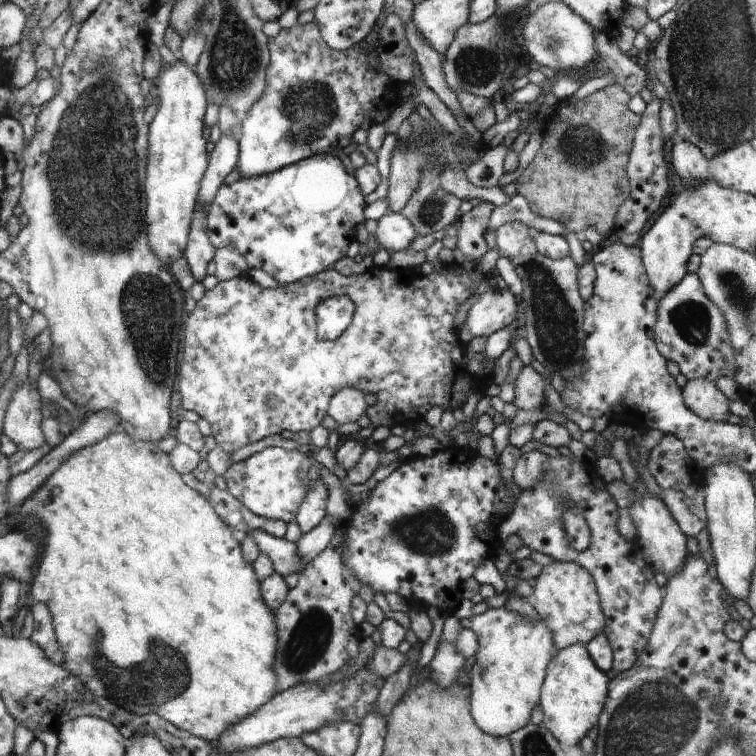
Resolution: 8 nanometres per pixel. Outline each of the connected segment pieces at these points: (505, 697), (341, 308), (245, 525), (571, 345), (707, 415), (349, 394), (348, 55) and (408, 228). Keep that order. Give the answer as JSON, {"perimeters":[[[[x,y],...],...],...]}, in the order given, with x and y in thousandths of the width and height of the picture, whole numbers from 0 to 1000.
{"perimeters":[[[[667,803],[657,806],[647,804],[640,812],[622,817],[622,833],[630,839],[635,860],[624,868],[622,884],[623,905],[623,946],[635,960],[635,966],[644,967],[655,975],[671,975],[683,966],[692,964],[701,956],[704,939],[714,931],[714,915],[722,897],[722,882],[730,870],[730,857],[734,852],[730,837],[720,821],[701,823],[685,810],[675,810]]],[[[460,392],[431,394],[418,406],[421,447],[426,451],[442,451],[466,426],[468,402]]],[[[284,642],[274,660],[284,672],[286,680],[307,700],[312,712],[329,708],[331,704],[339,704],[339,701],[368,712],[373,712],[378,706],[380,693],[377,690],[341,683],[331,677],[300,647],[292,648]]],[[[690,294],[665,296],[656,304],[655,311],[660,339],[677,347],[685,368],[690,370],[689,394],[696,402],[692,434],[705,474],[720,484],[728,497],[729,493],[738,495],[749,507],[767,500],[778,481],[772,474],[774,397],[765,384],[766,353],[754,339],[733,344],[714,336],[701,302]]],[[[909,503],[903,513],[903,528],[910,542],[931,556],[958,558],[960,550],[964,550],[963,526],[939,503]]],[[[455,513],[447,516],[438,526],[434,536],[434,548],[447,558],[448,562],[474,558],[476,550],[484,542],[481,520],[471,513]]],[[[394,28],[381,38],[372,38],[368,48],[357,49],[354,52],[354,63],[357,69],[357,85],[354,85],[354,93],[352,93],[352,116],[347,122],[347,130],[336,138],[333,146],[328,146],[325,151],[325,159],[319,160],[320,169],[317,169],[313,177],[313,188],[316,193],[315,217],[312,222],[315,226],[325,234],[343,233],[344,230],[357,230],[357,228],[365,228],[370,222],[384,220],[392,214],[401,213],[402,210],[418,206],[422,204],[435,204],[448,208],[452,198],[466,189],[466,177],[476,169],[481,163],[484,153],[488,148],[500,148],[500,146],[508,146],[513,148],[516,138],[521,138],[526,130],[529,130],[529,119],[524,114],[524,108],[519,108],[505,93],[503,93],[503,85],[497,90],[488,89],[488,73],[497,63],[497,58],[503,56],[503,38],[497,38],[497,44],[491,41],[485,45],[484,50],[472,60],[468,60],[463,66],[447,67],[437,63],[426,48],[423,48],[422,37],[418,30],[411,29],[406,32],[394,32]]],[[[511,280],[499,294],[495,307],[497,315],[516,336],[526,331],[540,331],[550,315],[552,310],[545,296],[530,280],[524,283]]]]}

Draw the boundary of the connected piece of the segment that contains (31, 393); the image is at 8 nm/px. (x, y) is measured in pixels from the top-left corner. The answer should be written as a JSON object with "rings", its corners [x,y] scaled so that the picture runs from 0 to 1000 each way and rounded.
{"rings":[[[34,504],[19,513],[16,530],[9,540],[4,571],[32,598],[50,595],[58,590],[56,574],[56,532],[50,512]]]}

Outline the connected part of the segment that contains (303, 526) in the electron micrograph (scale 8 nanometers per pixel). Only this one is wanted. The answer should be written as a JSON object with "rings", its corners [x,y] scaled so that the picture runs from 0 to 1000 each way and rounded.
{"rings":[[[419,635],[418,640],[410,640],[407,653],[402,656],[402,667],[390,677],[390,689],[399,708],[418,698],[431,683],[433,656],[434,646],[425,635]]]}

